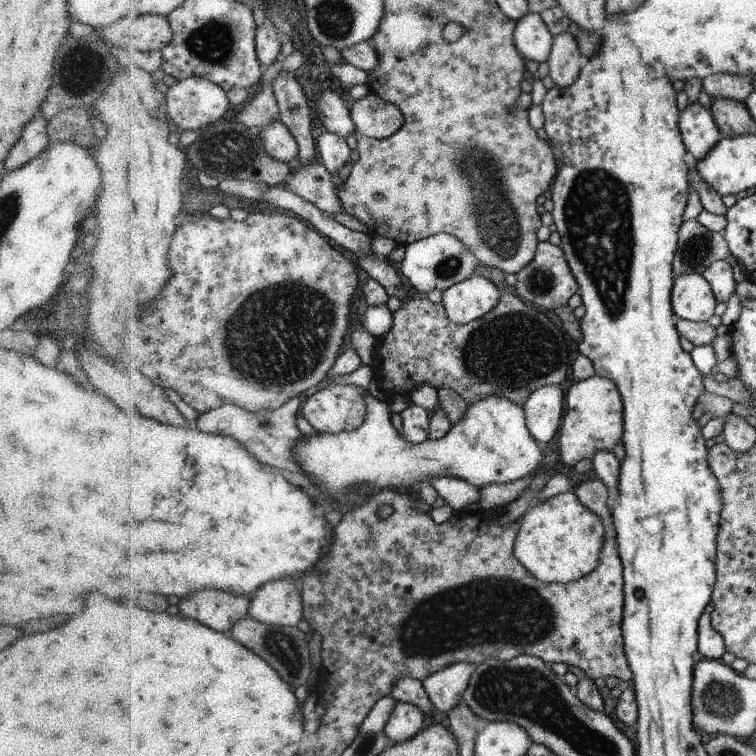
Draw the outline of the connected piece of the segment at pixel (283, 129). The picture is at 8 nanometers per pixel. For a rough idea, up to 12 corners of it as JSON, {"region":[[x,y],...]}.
{"region":[[282,120],[264,127],[267,152],[282,162],[301,154],[298,139]]}

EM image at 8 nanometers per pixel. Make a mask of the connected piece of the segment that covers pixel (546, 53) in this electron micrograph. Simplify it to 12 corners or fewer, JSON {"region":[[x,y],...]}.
{"region":[[527,11],[514,46],[527,61],[546,62],[554,35]]}

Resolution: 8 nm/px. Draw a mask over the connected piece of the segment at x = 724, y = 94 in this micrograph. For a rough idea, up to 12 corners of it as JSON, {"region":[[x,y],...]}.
{"region":[[712,74],[701,90],[711,98],[744,100],[753,78]]}

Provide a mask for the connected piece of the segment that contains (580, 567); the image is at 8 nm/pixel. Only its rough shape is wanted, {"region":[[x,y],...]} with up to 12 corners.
{"region":[[575,493],[520,517],[514,556],[542,582],[598,566],[608,529]]}

